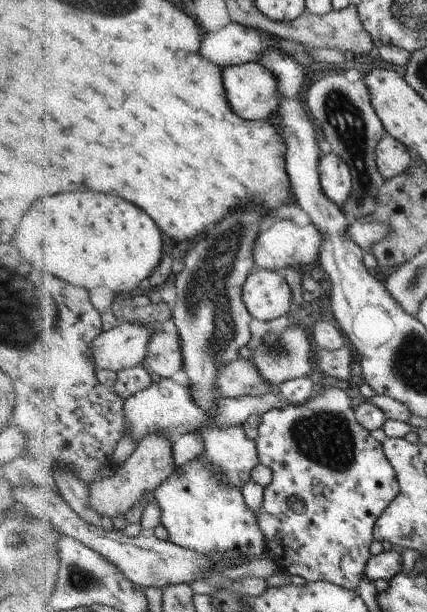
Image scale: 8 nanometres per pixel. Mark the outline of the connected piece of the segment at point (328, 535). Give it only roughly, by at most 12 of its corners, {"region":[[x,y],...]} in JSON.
{"region":[[341,387],[259,424],[288,577],[357,590],[400,492]]}

